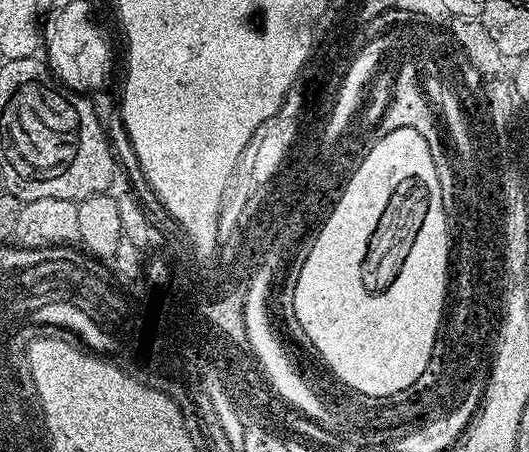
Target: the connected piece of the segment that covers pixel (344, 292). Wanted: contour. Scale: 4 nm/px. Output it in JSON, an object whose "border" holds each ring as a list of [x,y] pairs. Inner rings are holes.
{"border":[[[404,127],[402,129],[393,129],[386,137],[380,138],[371,150],[367,152],[367,156],[360,162],[358,168],[350,176],[344,189],[342,189],[342,196],[335,203],[335,208],[331,210],[331,216],[322,224],[320,230],[320,238],[312,246],[312,254],[304,262],[304,271],[302,271],[302,280],[296,282],[296,305],[298,311],[302,316],[302,325],[308,326],[310,334],[316,337],[318,348],[322,352],[326,352],[326,360],[331,360],[334,363],[334,368],[339,368],[340,374],[350,379],[351,383],[356,386],[363,387],[363,393],[366,396],[390,396],[394,392],[400,390],[408,390],[408,386],[412,386],[412,382],[416,382],[416,378],[420,378],[420,374],[424,373],[424,368],[428,365],[429,358],[433,354],[434,341],[439,337],[439,331],[444,323],[444,313],[448,308],[448,290],[446,294],[446,279],[448,281],[452,276],[452,237],[448,221],[446,221],[444,202],[441,201],[440,178],[436,176],[436,165],[432,162],[432,150],[428,146],[428,142],[424,142],[424,138],[420,138],[420,134],[415,128]]]}

